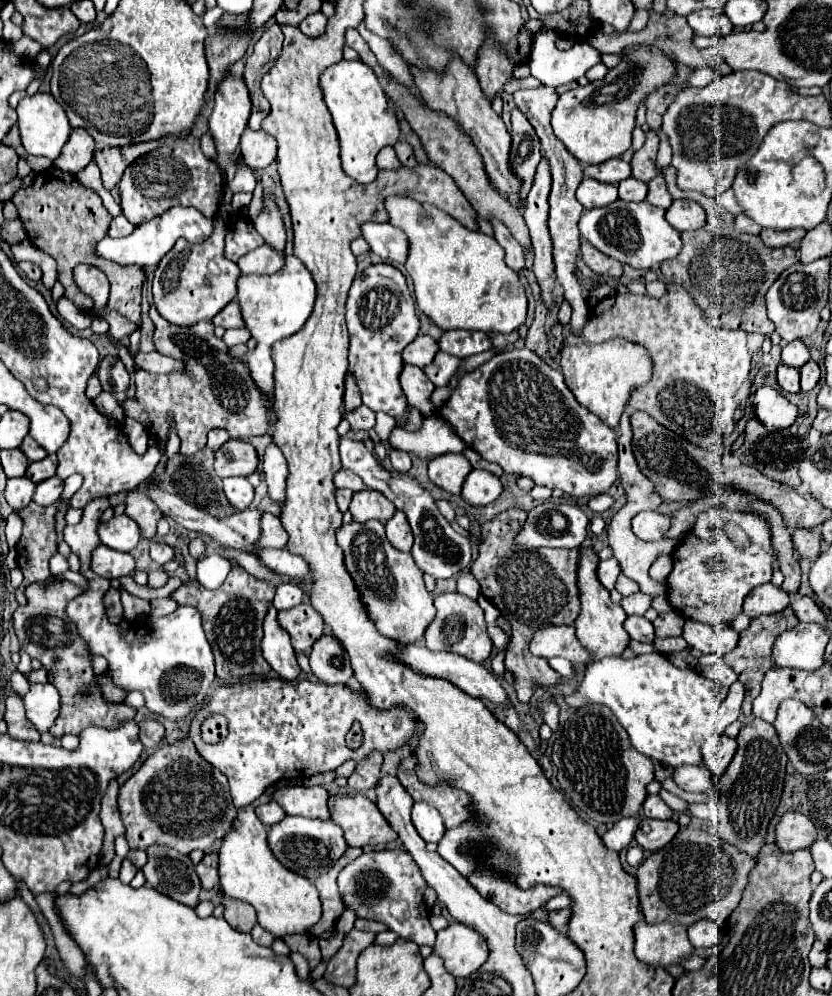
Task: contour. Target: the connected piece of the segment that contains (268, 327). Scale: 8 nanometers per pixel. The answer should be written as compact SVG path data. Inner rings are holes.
M287 256L287 262L283 270L271 274L271 276L259 276L253 274L249 280L243 280L239 276L237 280L237 302L241 308L241 316L245 326L249 328L251 336L257 340L257 346L253 352L247 354L247 364L249 364L249 374L257 386L257 390L263 394L263 398L269 400L269 432L273 434L277 414L273 408L275 402L275 384L273 384L273 360L271 360L271 346L277 340L293 336L309 318L313 304L315 304L315 282L309 274L309 270L299 262L297 256Z

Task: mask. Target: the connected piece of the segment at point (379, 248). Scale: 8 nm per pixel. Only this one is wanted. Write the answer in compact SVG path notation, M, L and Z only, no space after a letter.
M363 222L361 236L371 246L371 252L381 256L383 260L391 260L399 264L405 262L409 242L401 230L395 230L395 226L379 224L379 222Z

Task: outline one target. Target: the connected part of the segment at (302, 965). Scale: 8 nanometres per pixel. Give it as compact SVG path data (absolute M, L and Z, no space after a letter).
M291 952L289 958L293 960L293 964L297 968L297 974L301 978L309 978L309 962L307 962L307 958L303 954L299 954L299 952Z

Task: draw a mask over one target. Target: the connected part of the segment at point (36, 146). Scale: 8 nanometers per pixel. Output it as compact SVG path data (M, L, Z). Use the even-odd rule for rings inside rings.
M37 92L35 96L25 96L17 106L17 116L19 116L17 126L19 126L21 142L23 142L25 150L33 156L43 156L43 158L55 160L61 154L61 148L69 140L69 134L71 134L67 114L55 102L55 98L51 94L41 94L41 92Z

